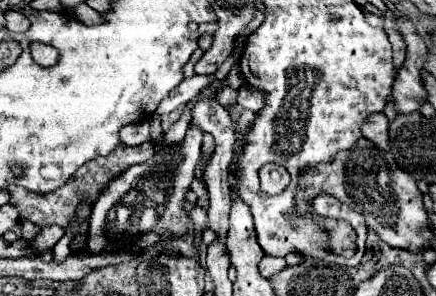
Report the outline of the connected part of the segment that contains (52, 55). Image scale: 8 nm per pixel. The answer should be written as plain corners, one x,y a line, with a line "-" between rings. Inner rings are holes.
32,43
31,55
35,62
44,67
55,65
59,58
57,49
43,43

